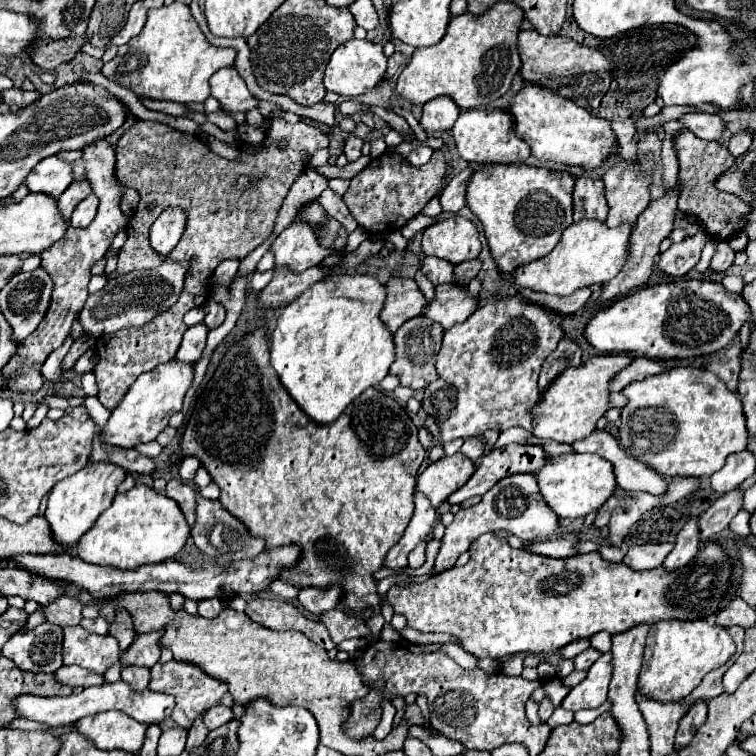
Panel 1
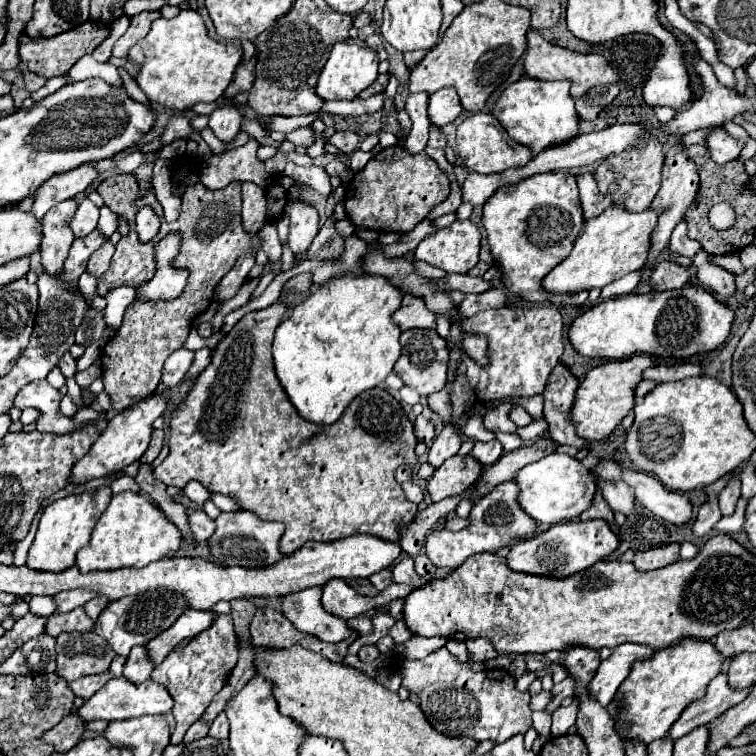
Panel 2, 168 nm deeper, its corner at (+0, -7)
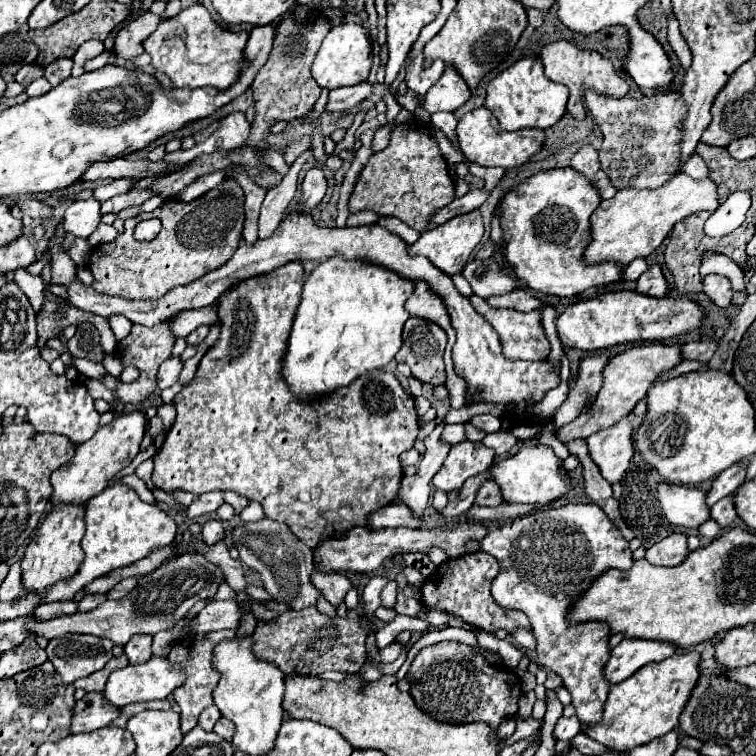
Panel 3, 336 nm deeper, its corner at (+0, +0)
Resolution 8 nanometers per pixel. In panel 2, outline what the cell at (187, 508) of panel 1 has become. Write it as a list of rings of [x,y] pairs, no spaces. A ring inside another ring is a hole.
[[[187,508],[187,516],[189,516],[189,528],[191,528],[193,540],[205,542],[207,536],[215,530],[213,520],[207,518],[201,510],[195,510],[195,508]]]

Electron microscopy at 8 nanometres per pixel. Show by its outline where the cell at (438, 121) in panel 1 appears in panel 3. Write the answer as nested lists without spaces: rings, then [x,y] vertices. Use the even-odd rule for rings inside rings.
[[[445,65],[441,79],[427,91],[427,95],[423,99],[423,107],[427,107],[427,113],[455,111],[469,97],[471,97],[471,91],[469,91],[467,83],[453,69],[453,65]]]

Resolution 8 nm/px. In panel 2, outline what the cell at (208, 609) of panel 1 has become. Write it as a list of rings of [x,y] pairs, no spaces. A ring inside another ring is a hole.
[[[213,612],[213,624],[211,628],[203,630],[195,640],[191,640],[185,648],[173,650],[151,674],[151,680],[157,684],[163,684],[171,698],[175,700],[173,716],[177,722],[175,732],[171,734],[171,744],[181,744],[185,732],[191,724],[199,720],[199,716],[205,712],[205,708],[211,704],[213,696],[225,686],[227,672],[233,670],[237,662],[237,638],[233,630],[233,620],[227,614]]]

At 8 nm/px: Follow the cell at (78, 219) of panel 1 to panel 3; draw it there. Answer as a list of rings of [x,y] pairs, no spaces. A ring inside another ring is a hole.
[[[93,197],[85,201],[75,201],[65,211],[65,231],[83,239],[87,239],[97,229],[99,221],[99,201]]]

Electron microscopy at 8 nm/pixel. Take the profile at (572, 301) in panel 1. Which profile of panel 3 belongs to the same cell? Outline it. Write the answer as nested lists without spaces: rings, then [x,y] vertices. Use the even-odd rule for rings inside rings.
[[[551,169],[541,171],[523,183],[517,189],[511,189],[501,203],[501,227],[505,239],[505,257],[513,267],[515,275],[527,283],[533,291],[557,295],[557,297],[571,297],[589,287],[601,287],[607,283],[615,283],[621,279],[623,265],[615,261],[603,261],[589,265],[583,261],[583,251],[591,243],[591,213],[599,207],[601,195],[599,191],[587,181],[585,175],[577,173],[575,169]]]

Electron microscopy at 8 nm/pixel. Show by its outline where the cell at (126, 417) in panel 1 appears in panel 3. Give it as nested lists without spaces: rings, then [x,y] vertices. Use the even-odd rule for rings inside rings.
[[[133,411],[127,415],[121,415],[113,423],[99,427],[99,431],[83,445],[75,449],[75,457],[51,473],[51,485],[53,493],[49,501],[55,505],[61,503],[73,503],[73,505],[85,505],[91,497],[101,493],[109,479],[113,479],[123,467],[127,467],[133,457],[139,453],[139,445],[145,433],[145,417],[141,411]]]

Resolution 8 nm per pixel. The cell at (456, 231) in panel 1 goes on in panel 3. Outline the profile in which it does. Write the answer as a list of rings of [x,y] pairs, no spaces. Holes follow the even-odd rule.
[[[475,209],[471,213],[457,215],[457,217],[449,219],[447,223],[437,225],[437,227],[433,227],[429,231],[423,231],[419,235],[419,239],[413,245],[409,245],[409,255],[423,255],[437,269],[441,269],[443,273],[455,275],[455,273],[461,273],[461,269],[465,267],[471,251],[479,245],[481,237],[483,237],[483,219],[481,219],[481,213]]]

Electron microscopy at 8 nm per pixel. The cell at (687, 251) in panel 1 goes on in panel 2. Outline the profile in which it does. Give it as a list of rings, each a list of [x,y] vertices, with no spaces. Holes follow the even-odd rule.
[[[661,262],[655,266],[649,284],[655,290],[677,290],[683,288],[689,278],[693,278],[697,274],[697,266],[681,266],[677,262]]]

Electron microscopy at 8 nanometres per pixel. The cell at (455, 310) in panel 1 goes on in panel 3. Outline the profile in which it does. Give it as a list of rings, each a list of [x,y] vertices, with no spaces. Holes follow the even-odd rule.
[[[521,287],[521,289],[515,289],[515,293],[509,293],[509,295],[503,295],[503,297],[491,297],[489,305],[491,307],[511,307],[511,309],[529,313],[529,311],[541,309],[543,301],[537,299],[531,291]]]

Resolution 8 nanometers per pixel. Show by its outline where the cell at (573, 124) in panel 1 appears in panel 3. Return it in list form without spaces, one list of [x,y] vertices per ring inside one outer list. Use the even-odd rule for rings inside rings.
[[[527,55],[489,81],[485,107],[497,117],[505,131],[517,131],[525,127],[549,129],[565,115],[567,97],[569,89],[549,81],[543,73],[543,63],[537,57]]]

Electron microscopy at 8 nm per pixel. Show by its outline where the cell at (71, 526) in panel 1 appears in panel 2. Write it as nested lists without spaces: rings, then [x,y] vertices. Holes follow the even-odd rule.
[[[103,486],[95,492],[81,492],[71,494],[65,498],[59,498],[43,508],[39,528],[35,534],[35,540],[29,548],[27,566],[33,570],[49,570],[49,572],[61,572],[63,568],[69,568],[75,564],[75,554],[79,548],[89,544],[91,532],[103,514],[103,510],[109,506],[111,500],[111,488]]]

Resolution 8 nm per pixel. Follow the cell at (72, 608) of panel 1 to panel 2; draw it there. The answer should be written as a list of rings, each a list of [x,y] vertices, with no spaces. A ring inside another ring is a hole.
[[[93,598],[93,600],[89,600],[85,606],[83,606],[83,610],[85,610],[85,614],[91,618],[91,620],[97,620],[99,618],[99,614],[103,612],[103,608],[107,606],[109,602],[105,600],[105,598]]]

